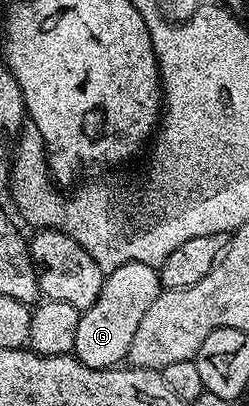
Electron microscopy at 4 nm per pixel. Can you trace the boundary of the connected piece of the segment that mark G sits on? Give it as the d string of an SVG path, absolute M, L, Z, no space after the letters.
M129 262L113 267L103 277L96 304L79 313L72 351L74 357L88 364L88 368L103 370L119 365L129 355L136 328L140 328L140 320L144 320L144 312L152 308L152 300L156 300L162 291L162 279L155 267L143 262Z

